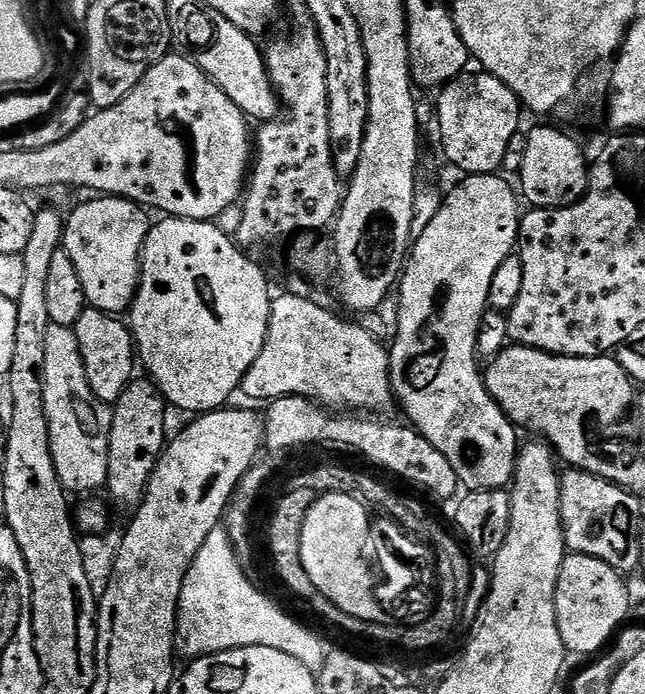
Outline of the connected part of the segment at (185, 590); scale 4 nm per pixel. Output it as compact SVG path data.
M215 527L202 544L179 592L177 612L177 647L189 659L242 649L265 646L295 658L306 670L319 675L327 656L319 638L274 604L246 576L238 559L228 529Z

